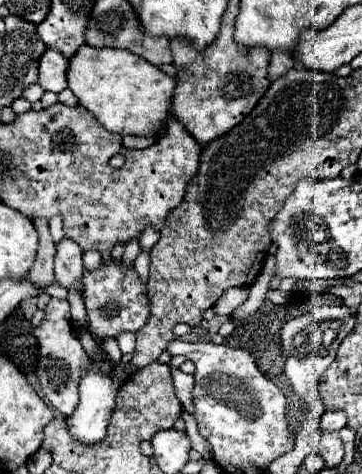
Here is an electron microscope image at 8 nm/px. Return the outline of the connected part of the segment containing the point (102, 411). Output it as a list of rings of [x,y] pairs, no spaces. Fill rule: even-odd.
[[[91,369],[81,377],[79,383],[81,399],[73,415],[69,415],[67,431],[81,445],[101,443],[107,435],[107,425],[115,407],[117,385],[111,375],[97,373]]]

